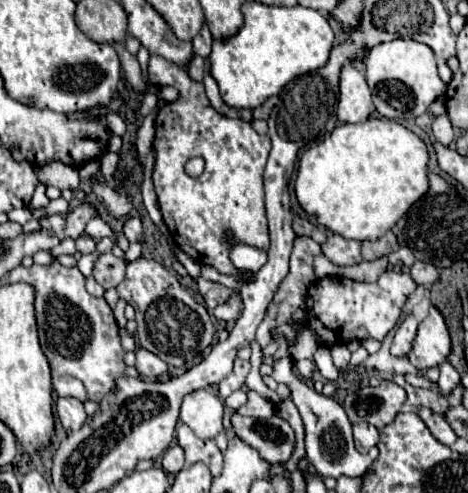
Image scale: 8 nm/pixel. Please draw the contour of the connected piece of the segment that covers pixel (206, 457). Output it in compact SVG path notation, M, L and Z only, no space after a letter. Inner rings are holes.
M179 425L177 427L177 441L185 451L187 465L201 461L209 467L213 477L221 475L223 455L221 455L221 451L219 451L219 447L215 445L213 439L199 439L187 425Z

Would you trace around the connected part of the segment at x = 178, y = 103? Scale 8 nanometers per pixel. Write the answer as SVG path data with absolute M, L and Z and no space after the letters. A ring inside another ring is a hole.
M151 55L147 73L153 85L173 85L179 89L179 99L163 105L155 119L153 185L163 221L173 241L199 265L211 265L223 275L237 275L239 269L227 259L227 245L219 231L231 227L243 243L267 251L269 229L263 199L263 169L271 141L267 135L253 131L247 121L217 113L205 95L203 83L193 81L179 65ZM191 157L205 161L205 169L199 177L185 173L185 163Z

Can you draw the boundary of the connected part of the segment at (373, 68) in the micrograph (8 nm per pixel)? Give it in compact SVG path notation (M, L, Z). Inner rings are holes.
M395 39L373 47L367 57L367 85L371 87L377 111L393 121L409 121L423 115L435 99L445 95L447 87L437 75L433 51L425 43L413 39ZM399 83L409 91L399 91Z

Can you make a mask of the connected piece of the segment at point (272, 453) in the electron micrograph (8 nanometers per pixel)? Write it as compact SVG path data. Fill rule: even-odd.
M233 413L231 423L235 435L239 435L247 445L255 447L261 459L269 463L287 463L295 451L295 431L277 415L269 419L253 419Z

